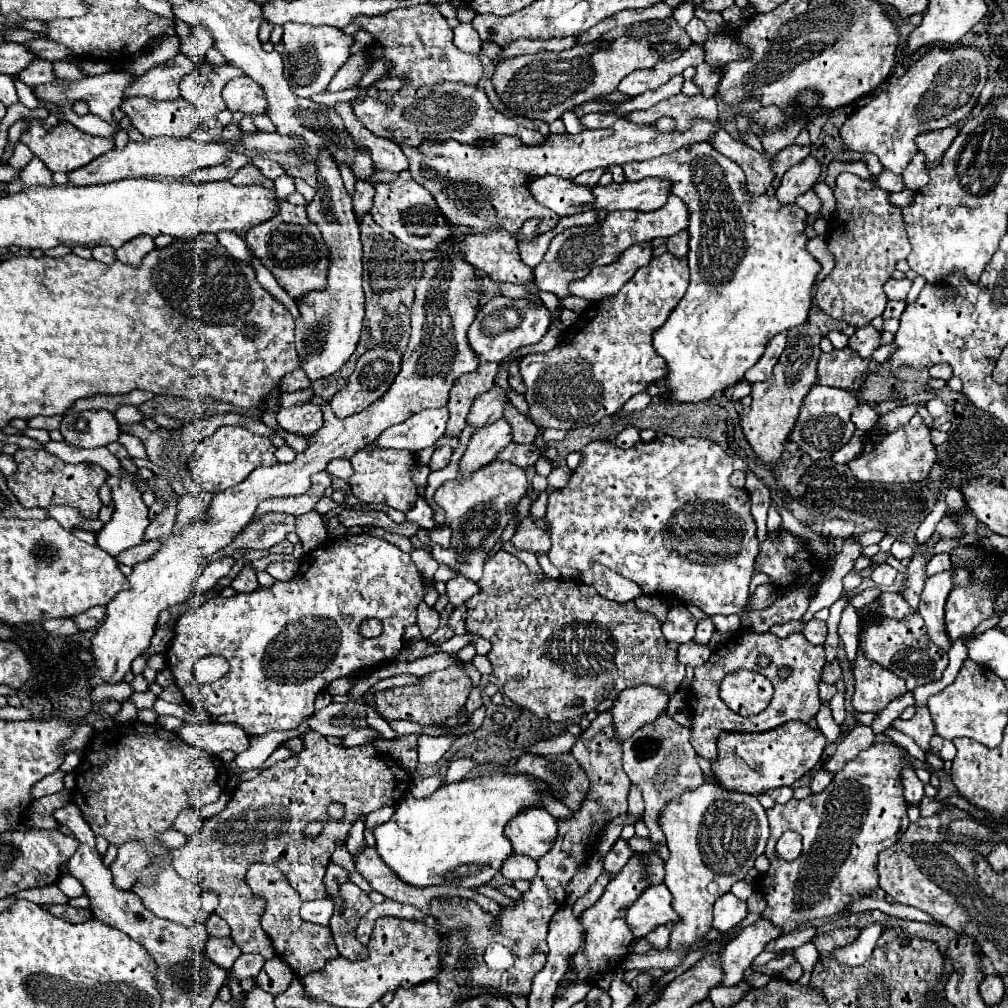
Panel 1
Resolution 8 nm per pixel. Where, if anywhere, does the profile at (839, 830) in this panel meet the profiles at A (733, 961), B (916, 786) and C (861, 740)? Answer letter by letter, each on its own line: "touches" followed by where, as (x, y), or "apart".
A: touches (773, 924)
B: touches (902, 784)
C: touches (854, 758)

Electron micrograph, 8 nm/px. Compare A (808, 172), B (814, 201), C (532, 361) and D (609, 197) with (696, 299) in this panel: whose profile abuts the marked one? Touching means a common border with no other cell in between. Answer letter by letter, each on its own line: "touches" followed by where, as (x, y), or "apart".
A: touches (783, 203)
B: touches (801, 208)
C: touches (667, 319)
D: touches (654, 177)

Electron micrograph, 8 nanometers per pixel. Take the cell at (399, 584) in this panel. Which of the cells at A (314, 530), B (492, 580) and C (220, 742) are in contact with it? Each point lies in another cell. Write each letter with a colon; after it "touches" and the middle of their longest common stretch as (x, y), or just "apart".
A: touches (317, 547)
B: apart
C: touches (234, 723)

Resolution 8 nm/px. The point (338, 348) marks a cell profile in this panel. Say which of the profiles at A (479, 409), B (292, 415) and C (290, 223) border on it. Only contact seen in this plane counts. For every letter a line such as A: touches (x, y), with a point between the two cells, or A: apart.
A: apart
B: apart
C: touches (325, 246)

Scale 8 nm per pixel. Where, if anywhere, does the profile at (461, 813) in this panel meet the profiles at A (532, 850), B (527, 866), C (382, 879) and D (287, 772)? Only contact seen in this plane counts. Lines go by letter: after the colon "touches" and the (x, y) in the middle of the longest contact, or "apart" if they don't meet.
A: touches (512, 818)
B: touches (503, 861)
C: touches (413, 885)
D: touches (401, 797)

